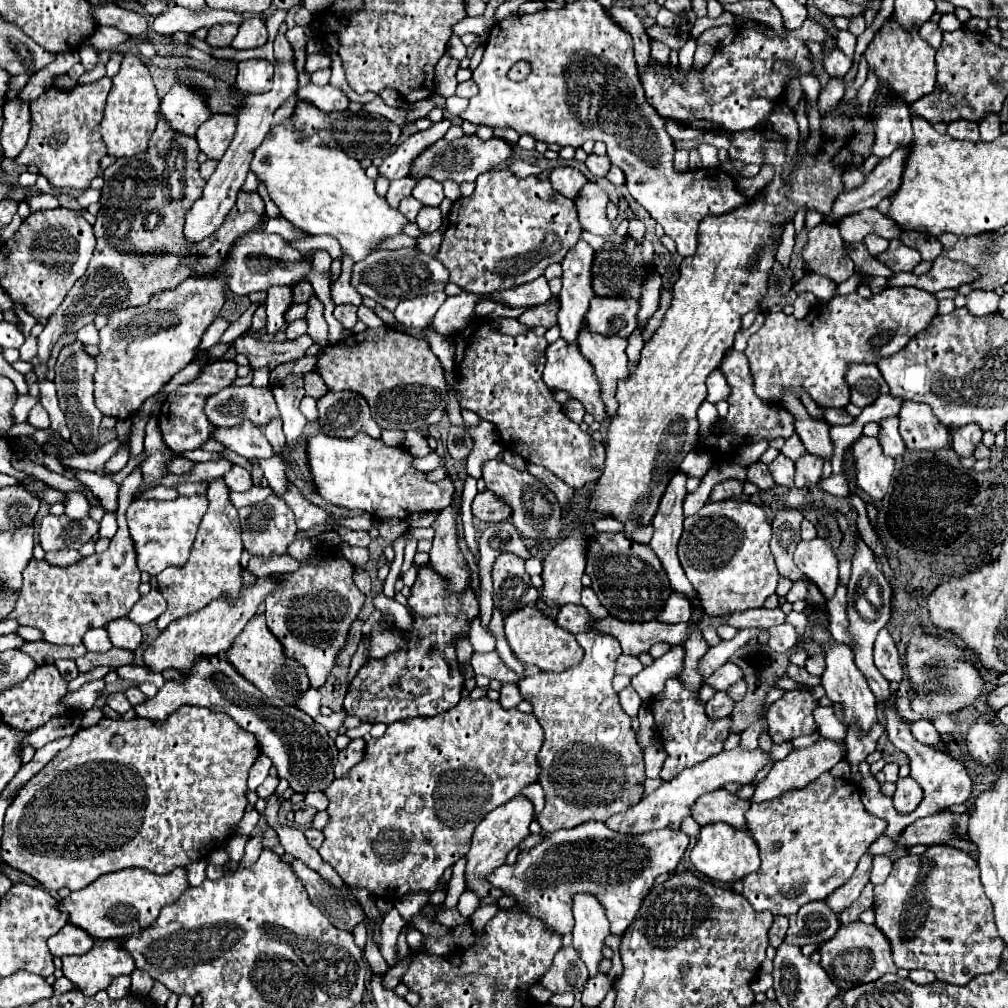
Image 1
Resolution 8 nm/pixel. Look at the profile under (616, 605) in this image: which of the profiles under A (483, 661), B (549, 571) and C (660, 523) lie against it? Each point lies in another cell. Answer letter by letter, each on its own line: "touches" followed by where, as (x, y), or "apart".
A: apart
B: touches (587, 552)
C: touches (663, 567)

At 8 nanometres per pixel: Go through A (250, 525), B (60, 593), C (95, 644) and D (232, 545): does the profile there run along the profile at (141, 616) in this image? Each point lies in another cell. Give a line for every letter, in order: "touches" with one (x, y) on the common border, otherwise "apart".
A: apart
B: touches (133, 606)
C: apart
D: touches (164, 600)

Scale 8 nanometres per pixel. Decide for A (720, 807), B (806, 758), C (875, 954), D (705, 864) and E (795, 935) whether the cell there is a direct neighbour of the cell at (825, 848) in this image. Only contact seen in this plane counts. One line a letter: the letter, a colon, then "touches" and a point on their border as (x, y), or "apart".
A: touches (746, 819)
B: touches (791, 789)
C: apart
D: touches (759, 855)
E: touches (800, 907)

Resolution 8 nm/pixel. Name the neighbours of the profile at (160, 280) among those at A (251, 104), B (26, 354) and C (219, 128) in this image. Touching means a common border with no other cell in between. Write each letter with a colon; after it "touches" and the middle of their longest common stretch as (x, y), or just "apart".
A: touches (187, 212)
B: touches (36, 346)
C: touches (197, 143)

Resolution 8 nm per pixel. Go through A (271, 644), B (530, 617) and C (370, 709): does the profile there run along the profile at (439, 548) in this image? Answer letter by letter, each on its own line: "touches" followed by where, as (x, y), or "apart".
A: apart
B: apart
C: touches (446, 580)

